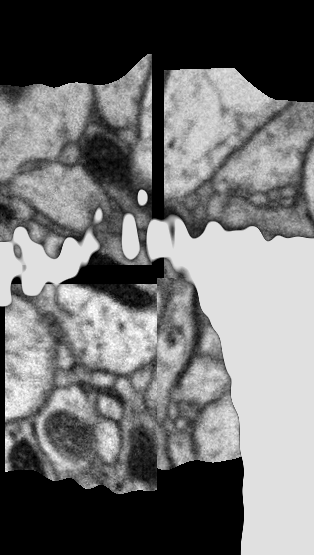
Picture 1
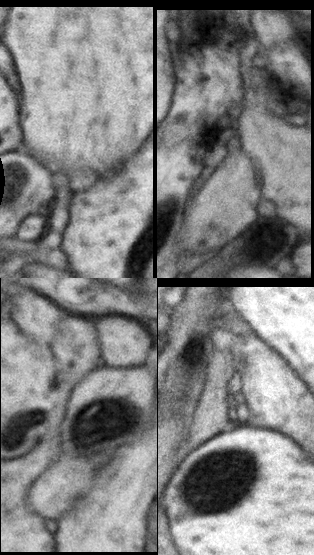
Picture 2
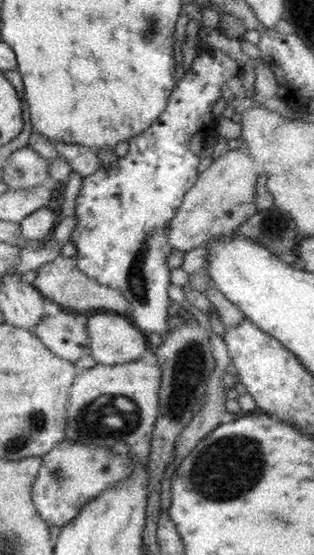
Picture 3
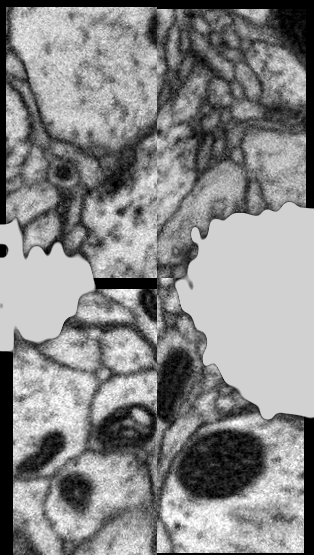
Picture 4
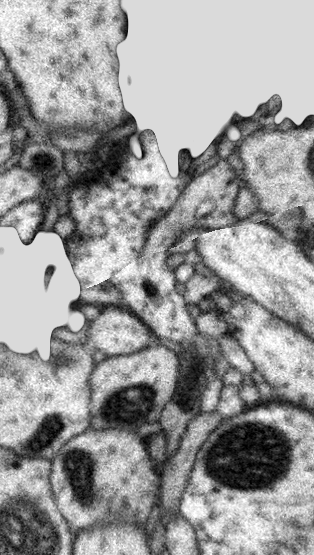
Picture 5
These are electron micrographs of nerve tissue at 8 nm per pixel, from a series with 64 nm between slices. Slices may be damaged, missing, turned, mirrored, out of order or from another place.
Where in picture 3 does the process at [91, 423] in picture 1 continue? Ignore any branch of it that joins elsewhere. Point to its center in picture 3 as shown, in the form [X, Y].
[26, 168]

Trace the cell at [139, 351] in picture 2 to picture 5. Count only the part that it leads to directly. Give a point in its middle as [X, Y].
[116, 333]

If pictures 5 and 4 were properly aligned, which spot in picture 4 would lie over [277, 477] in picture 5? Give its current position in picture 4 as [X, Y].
[251, 482]

